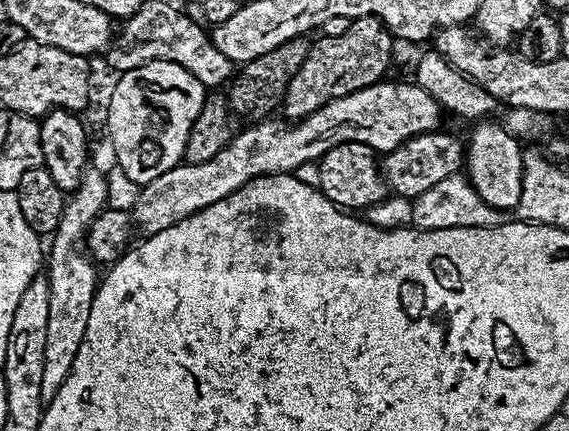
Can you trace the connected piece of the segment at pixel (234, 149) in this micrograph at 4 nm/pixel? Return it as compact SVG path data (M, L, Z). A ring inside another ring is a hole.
M380 81L371 87L354 91L351 95L329 101L324 107L317 108L312 115L305 115L290 125L278 118L275 120L275 117L252 122L252 127L245 128L240 135L239 132L232 134L225 149L221 149L217 157L209 157L209 161L201 161L201 165L180 162L179 166L169 169L169 173L161 173L161 177L157 177L140 190L133 208L134 226L138 230L140 227L144 236L156 235L161 233L161 229L169 229L169 225L177 225L177 221L188 219L195 211L213 205L213 201L221 201L229 197L237 189L241 189L241 185L245 185L250 179L256 179L258 175L298 172L300 170L298 167L302 163L307 163L310 159L311 162L317 161L326 151L333 149L333 145L357 141L367 143L377 153L386 153L395 151L414 135L428 135L440 126L440 105L425 89L416 86L411 81L409 83L387 82Z

